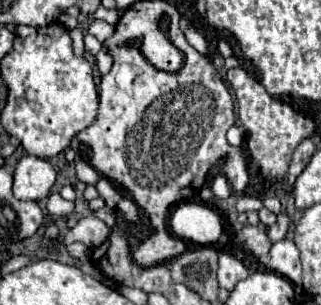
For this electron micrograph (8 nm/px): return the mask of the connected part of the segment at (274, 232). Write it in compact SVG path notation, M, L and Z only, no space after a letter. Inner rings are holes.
M280 213L280 215L278 215L278 221L276 221L272 227L268 227L268 239L270 239L270 243L282 241L282 239L286 237L286 233L288 233L288 225L290 225L288 215Z

